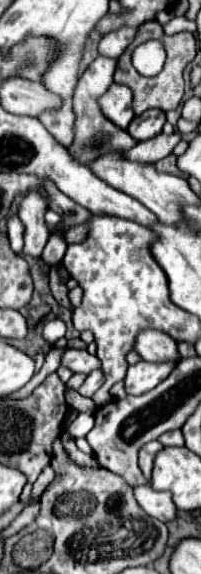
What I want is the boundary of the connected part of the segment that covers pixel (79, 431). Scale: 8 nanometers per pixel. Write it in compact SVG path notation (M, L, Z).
M79 414L75 422L69 424L67 432L71 432L73 438L83 438L93 428L93 416L91 414Z

